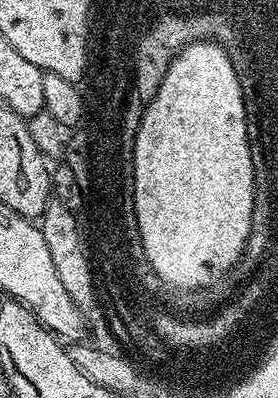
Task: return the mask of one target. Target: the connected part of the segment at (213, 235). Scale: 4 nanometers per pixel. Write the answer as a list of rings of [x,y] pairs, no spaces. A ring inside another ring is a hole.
[[[212,40],[184,46],[169,64],[168,72],[161,80],[160,90],[146,106],[133,146],[134,184],[136,202],[140,202],[142,240],[148,242],[148,254],[152,257],[152,262],[156,262],[157,272],[164,274],[167,282],[180,282],[180,286],[196,286],[196,282],[208,282],[208,273],[218,264],[226,264],[236,258],[236,250],[240,250],[240,242],[244,242],[244,230],[248,230],[248,202],[252,202],[252,170],[248,170],[248,146],[244,146],[246,135],[247,114],[244,111],[243,92],[226,50]]]

